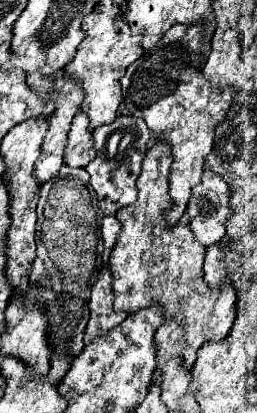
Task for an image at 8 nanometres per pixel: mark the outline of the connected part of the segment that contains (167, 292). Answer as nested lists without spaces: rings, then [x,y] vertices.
[[[155,142],[143,160],[141,176],[137,178],[137,202],[115,214],[121,222],[121,232],[111,250],[111,288],[115,296],[115,312],[135,314],[151,304],[159,304],[165,320],[183,324],[185,348],[181,358],[183,368],[189,372],[195,362],[195,352],[205,342],[219,342],[229,334],[235,320],[237,296],[229,282],[223,282],[221,290],[207,288],[203,282],[205,248],[195,242],[187,224],[179,222],[173,228],[165,226],[163,212],[171,208],[169,166],[171,150],[163,142]]]

